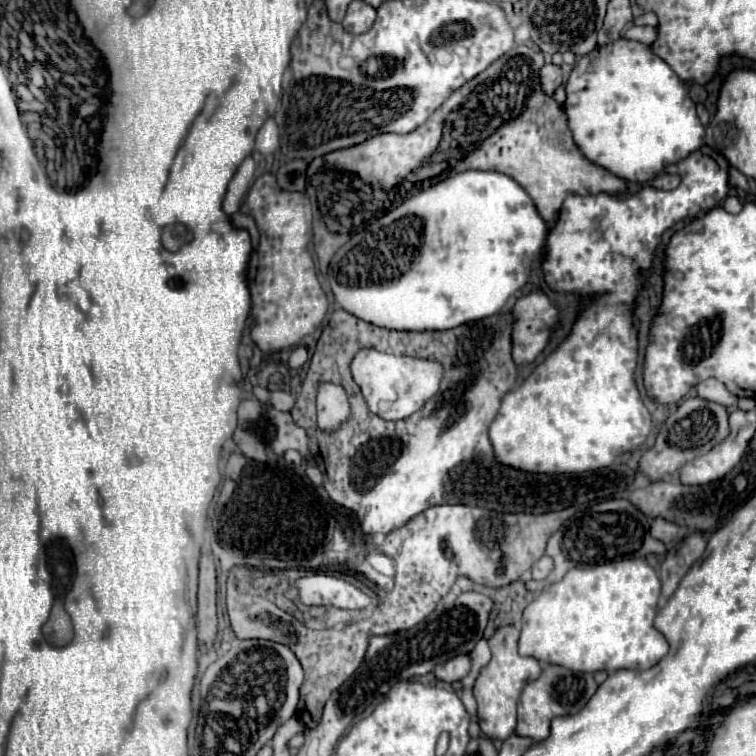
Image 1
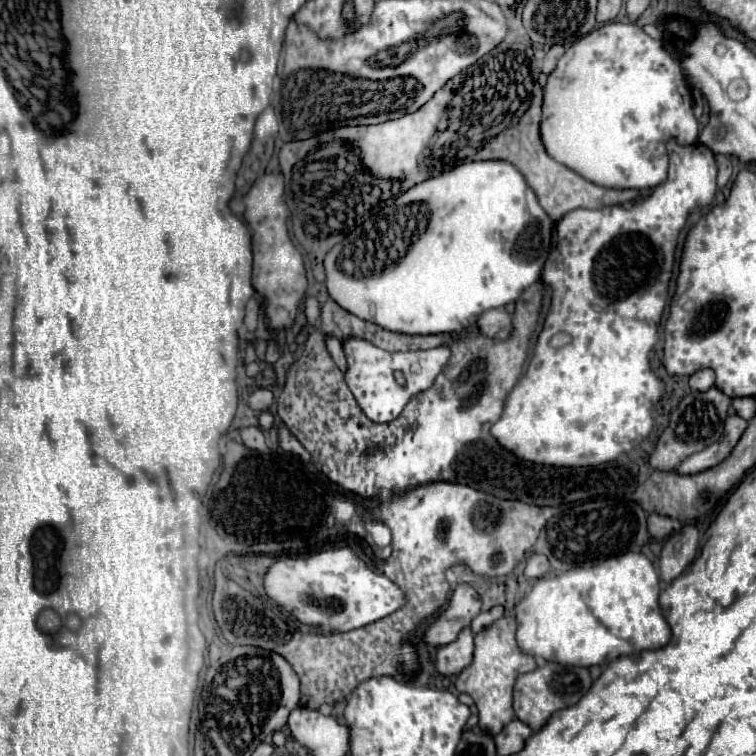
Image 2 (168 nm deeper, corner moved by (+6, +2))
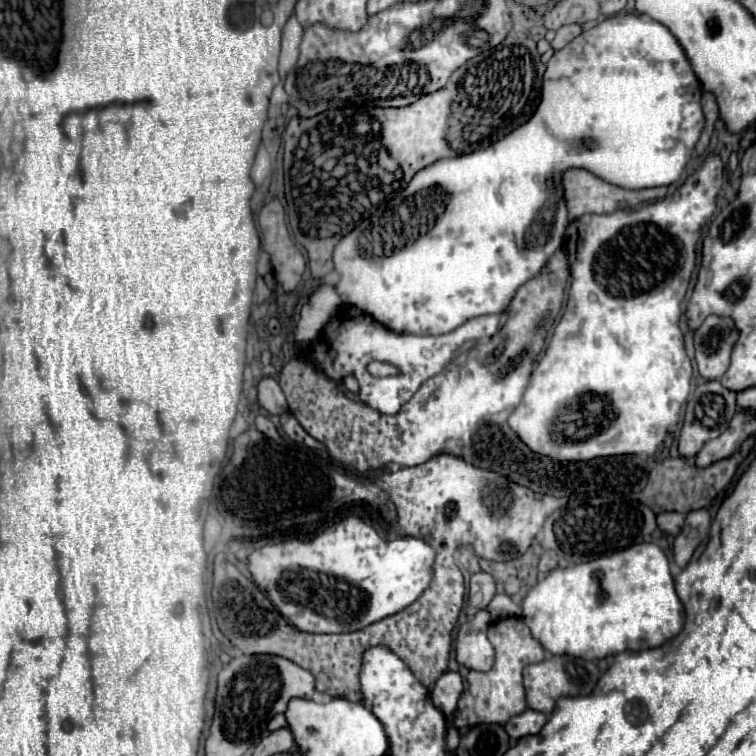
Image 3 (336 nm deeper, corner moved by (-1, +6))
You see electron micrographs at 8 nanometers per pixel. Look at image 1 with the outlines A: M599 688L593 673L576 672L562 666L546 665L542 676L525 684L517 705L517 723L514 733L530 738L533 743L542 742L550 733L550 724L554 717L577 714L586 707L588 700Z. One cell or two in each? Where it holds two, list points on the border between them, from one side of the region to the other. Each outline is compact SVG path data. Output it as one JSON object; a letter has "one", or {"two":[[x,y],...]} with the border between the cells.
{"A":"one"}

